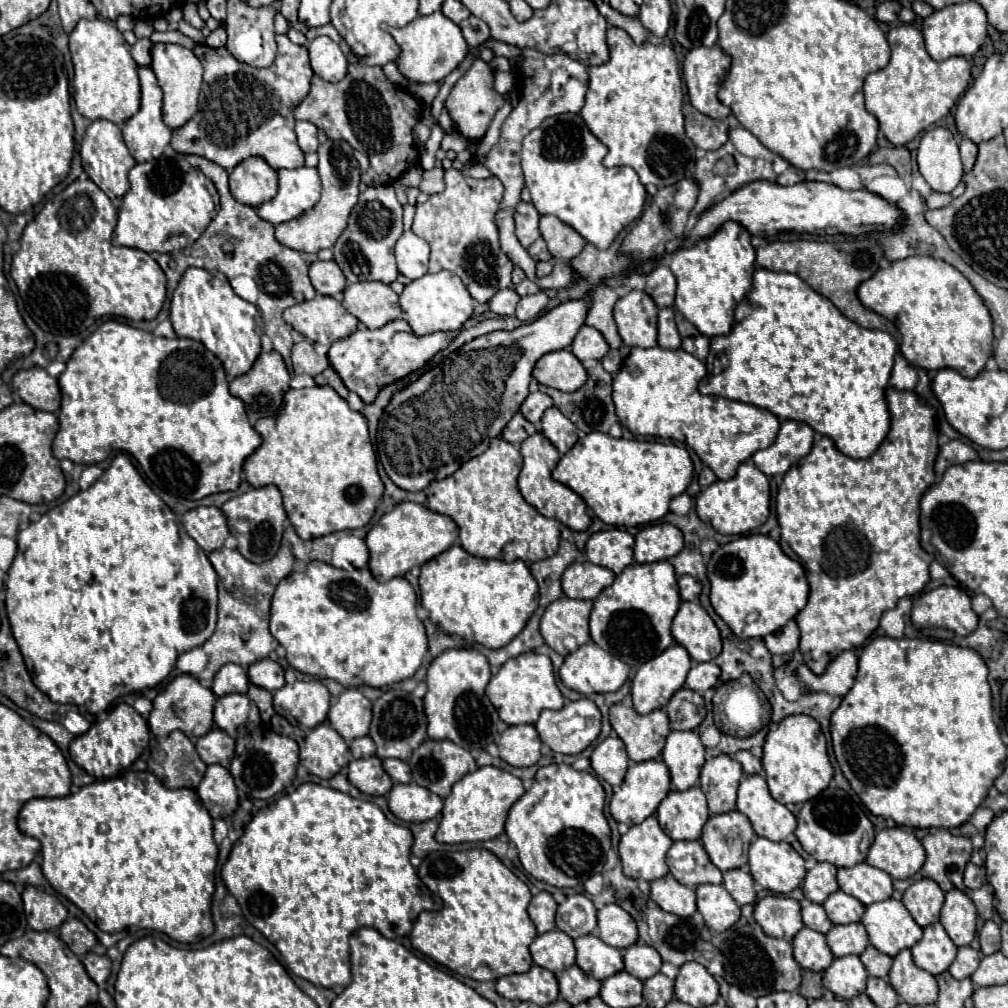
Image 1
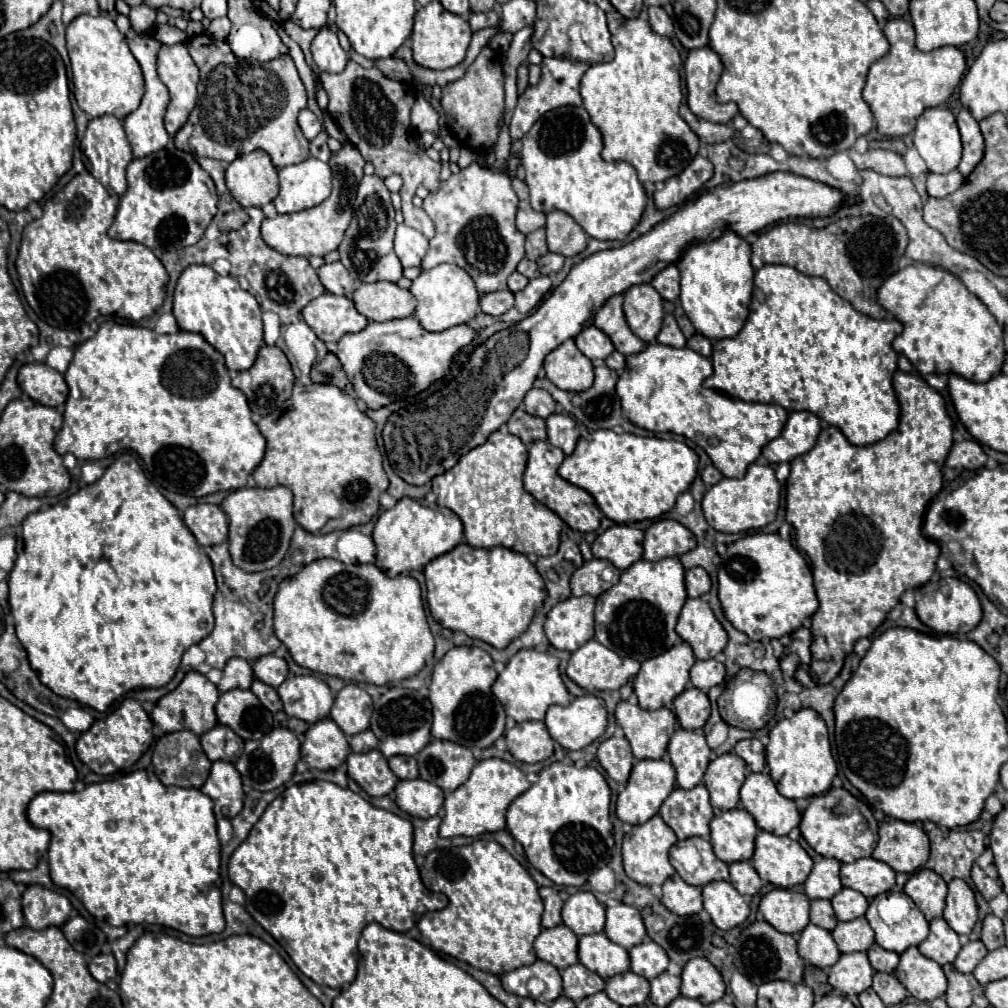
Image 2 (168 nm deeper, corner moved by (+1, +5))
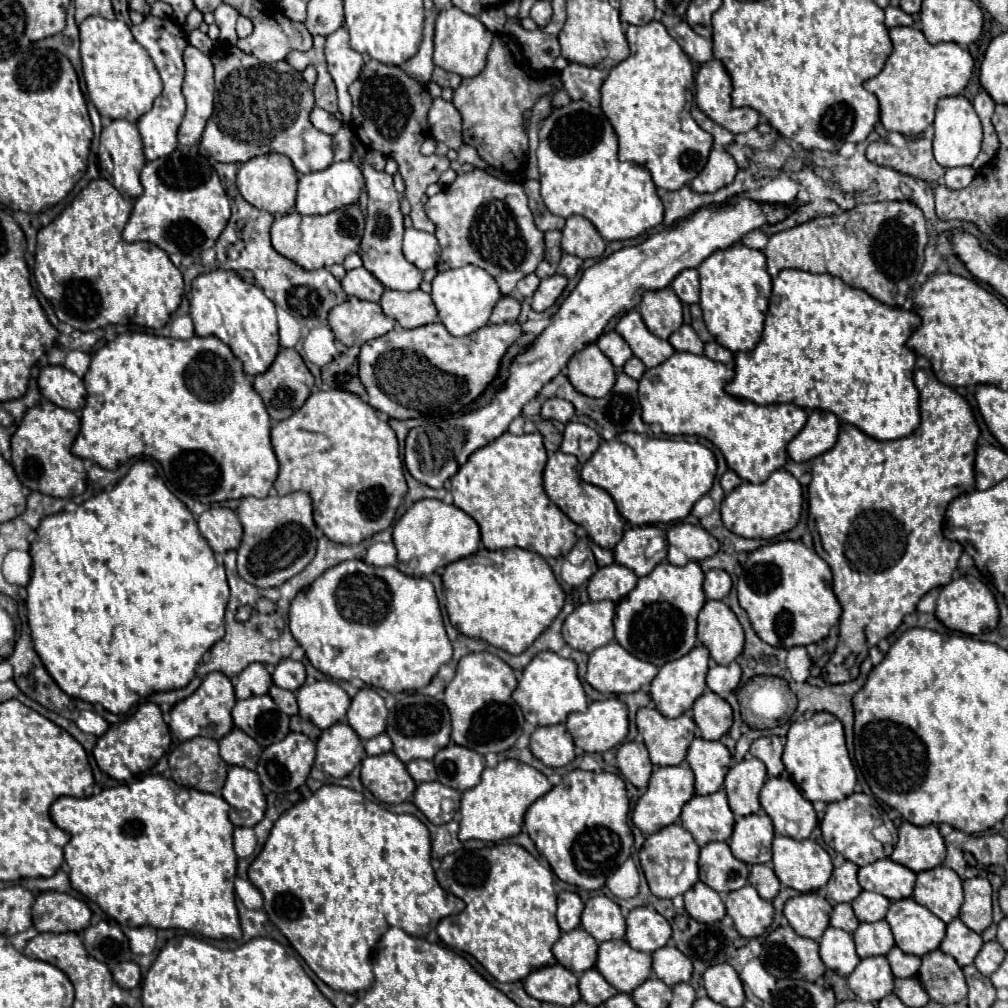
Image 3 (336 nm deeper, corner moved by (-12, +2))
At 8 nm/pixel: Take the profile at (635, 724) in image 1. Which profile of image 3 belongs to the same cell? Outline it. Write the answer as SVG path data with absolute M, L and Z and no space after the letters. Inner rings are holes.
M650 707L638 709L636 725L654 765L680 765L696 731L696 723L686 713L668 719Z

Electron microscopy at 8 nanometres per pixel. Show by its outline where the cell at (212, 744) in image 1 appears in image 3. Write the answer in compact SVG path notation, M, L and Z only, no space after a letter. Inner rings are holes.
M232 729L218 743L220 743L220 757L228 765L240 765L240 767L254 769L260 753L262 753L262 747L252 737L244 735L244 731L240 731L240 729Z

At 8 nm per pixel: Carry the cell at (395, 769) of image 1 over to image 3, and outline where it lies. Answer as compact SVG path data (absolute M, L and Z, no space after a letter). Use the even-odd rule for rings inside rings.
M414 759L406 765L408 773L412 775L412 779L416 783L422 783L422 781L436 781L436 769L434 769L434 763L432 761L426 761L426 759Z

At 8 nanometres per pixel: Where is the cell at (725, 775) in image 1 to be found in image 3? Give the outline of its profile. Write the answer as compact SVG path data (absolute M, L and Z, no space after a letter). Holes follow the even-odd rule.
M756 757L742 759L734 767L730 767L724 779L724 789L736 819L760 811L758 793L764 781L766 781L766 767Z

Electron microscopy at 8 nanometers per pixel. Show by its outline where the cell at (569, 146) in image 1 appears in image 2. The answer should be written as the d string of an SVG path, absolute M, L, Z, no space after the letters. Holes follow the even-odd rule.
M561 106L545 116L541 116L531 130L523 136L523 150L521 150L521 162L527 172L527 186L531 194L531 206L537 212L553 212L553 210L563 210L575 222L591 236L597 240L625 240L627 234L639 224L645 204L647 204L647 194L645 188L641 186L637 172L631 164L627 162L605 162L601 158L603 150L603 140L601 132L597 126L591 122L589 114L585 108L577 106Z

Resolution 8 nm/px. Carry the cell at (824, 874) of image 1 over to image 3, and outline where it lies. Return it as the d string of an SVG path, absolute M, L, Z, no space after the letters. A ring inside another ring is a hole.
M844 861L840 867L836 867L830 881L824 887L824 897L830 903L854 901L862 891L862 887L856 881L856 871L858 871L858 865L854 865L852 861Z

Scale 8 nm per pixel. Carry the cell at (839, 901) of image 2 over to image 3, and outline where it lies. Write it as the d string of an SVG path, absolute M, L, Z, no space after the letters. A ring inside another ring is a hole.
M862 891L854 901L852 901L852 909L856 913L858 921L880 921L884 919L886 911L888 911L890 899L886 899L880 893L872 893L872 891Z

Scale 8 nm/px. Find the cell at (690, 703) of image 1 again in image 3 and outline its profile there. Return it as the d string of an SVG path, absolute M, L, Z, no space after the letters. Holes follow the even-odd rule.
M706 691L696 699L692 713L702 737L710 741L716 741L726 735L728 727L732 725L732 707L712 691Z

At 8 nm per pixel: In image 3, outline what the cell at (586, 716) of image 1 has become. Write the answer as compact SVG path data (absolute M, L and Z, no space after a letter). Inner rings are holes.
M620 699L594 701L584 713L570 713L566 727L574 745L586 753L604 753L628 735L628 709Z

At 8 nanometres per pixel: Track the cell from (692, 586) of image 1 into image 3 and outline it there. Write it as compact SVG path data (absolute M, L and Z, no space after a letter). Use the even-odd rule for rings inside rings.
M712 569L704 575L704 593L706 599L722 599L732 589L732 579L722 569Z

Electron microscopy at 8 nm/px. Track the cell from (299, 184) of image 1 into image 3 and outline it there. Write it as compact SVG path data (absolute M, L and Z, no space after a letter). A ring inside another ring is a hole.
M352 161L332 163L330 167L322 169L322 171L312 171L312 173L300 175L298 195L296 195L296 211L302 213L302 215L330 213L338 207L344 207L344 205L350 205L350 203L358 201L358 195L360 195L362 187L364 187L362 171Z

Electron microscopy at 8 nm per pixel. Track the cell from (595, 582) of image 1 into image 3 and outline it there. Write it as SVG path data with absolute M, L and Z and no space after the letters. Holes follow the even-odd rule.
M618 563L606 565L606 567L598 569L588 581L590 601L610 599L616 603L616 601L624 599L636 587L636 581L638 581L638 577L628 567L622 567Z

